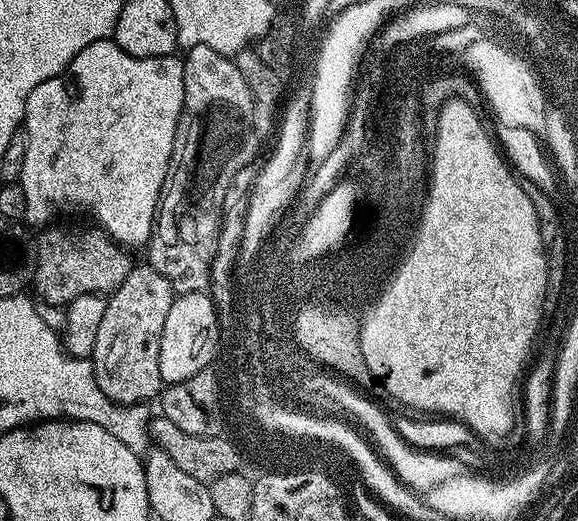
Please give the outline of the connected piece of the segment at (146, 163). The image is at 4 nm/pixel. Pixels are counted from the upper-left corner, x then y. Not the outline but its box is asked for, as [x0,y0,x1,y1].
[17,38,185,250]

